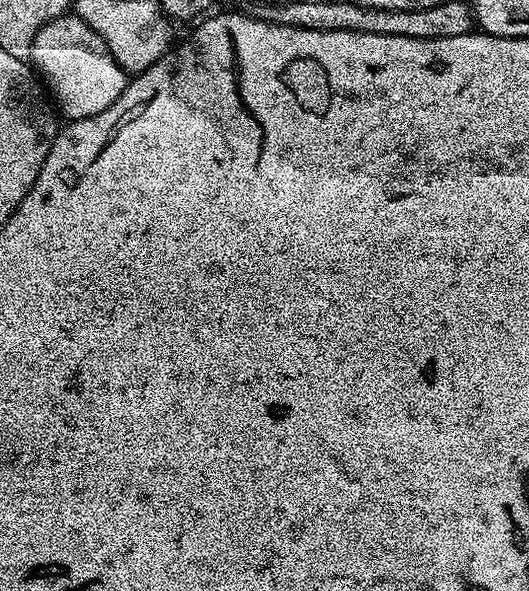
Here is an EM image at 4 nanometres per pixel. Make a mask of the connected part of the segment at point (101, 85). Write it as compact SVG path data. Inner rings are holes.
M75 14L59 16L38 30L30 60L42 80L44 75L43 83L55 107L61 113L64 111L69 121L97 116L102 110L114 106L130 79L129 73L121 70L116 59L106 50L106 41Z

